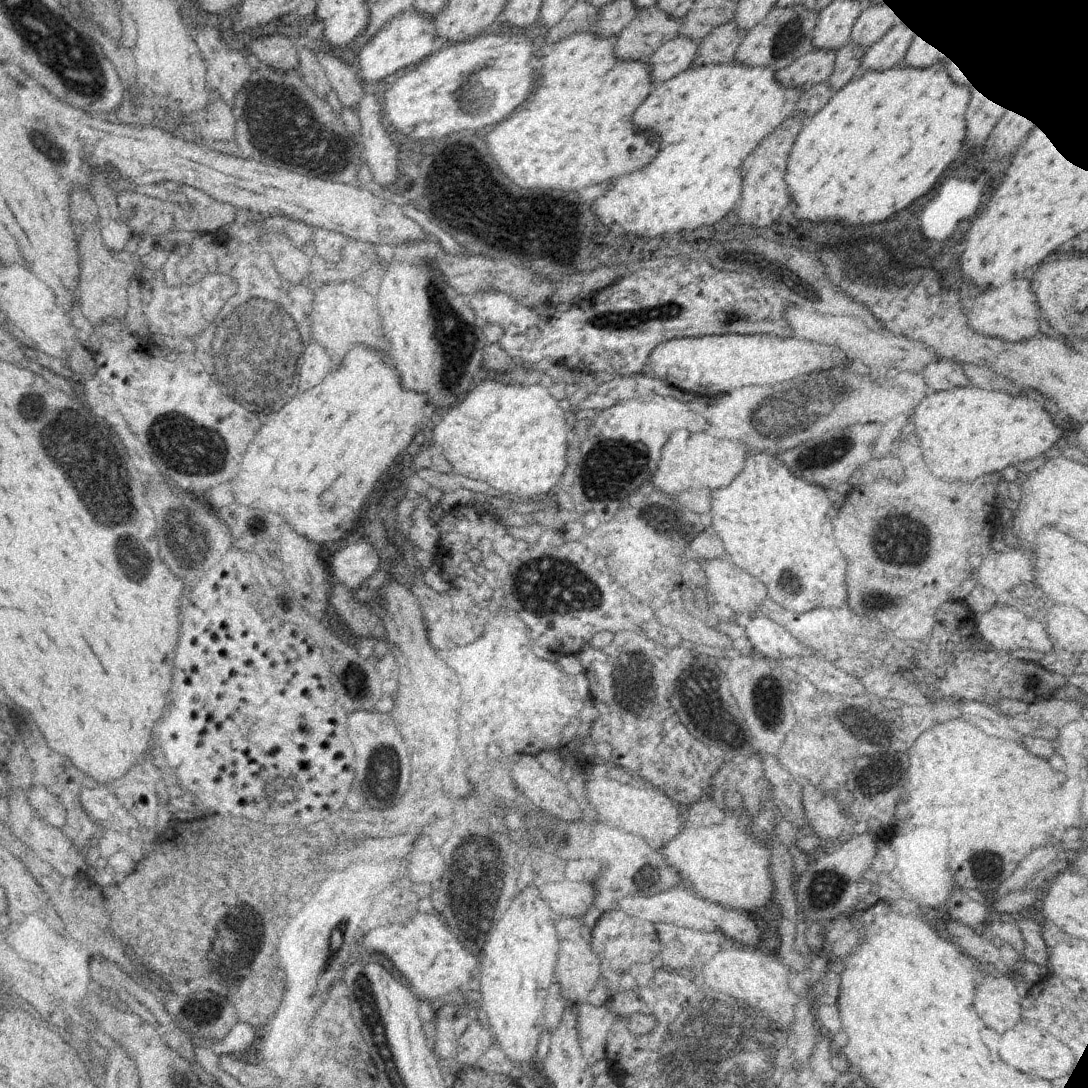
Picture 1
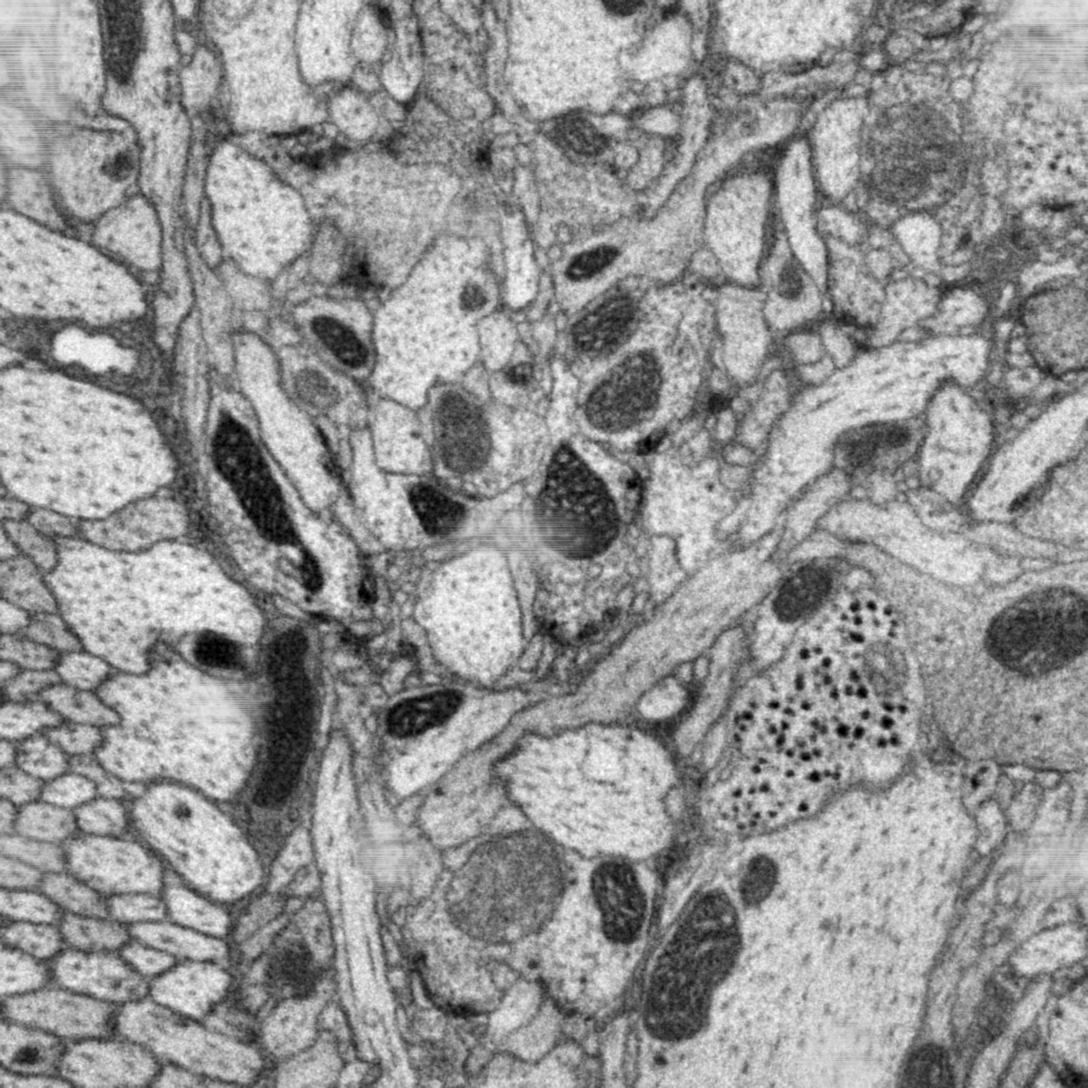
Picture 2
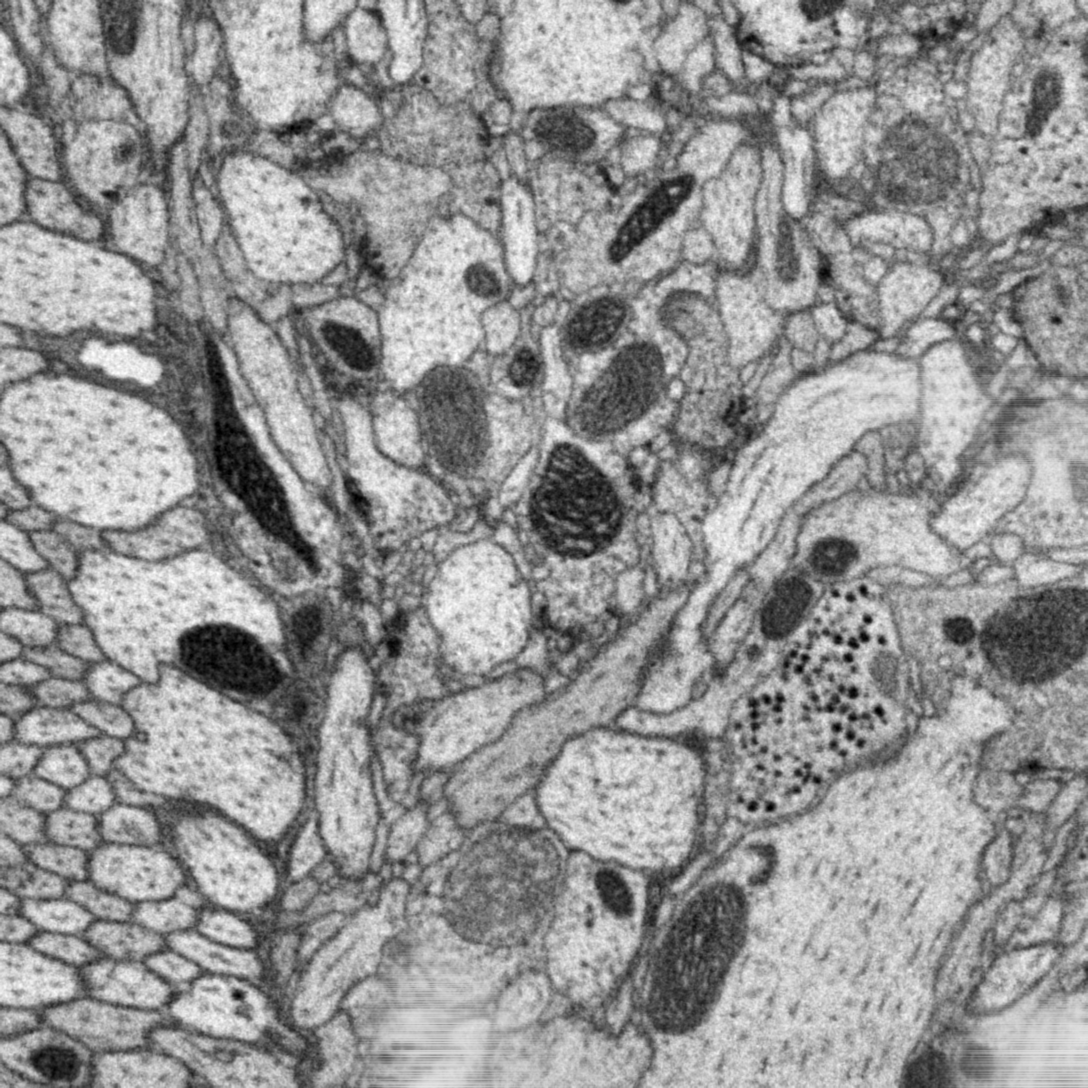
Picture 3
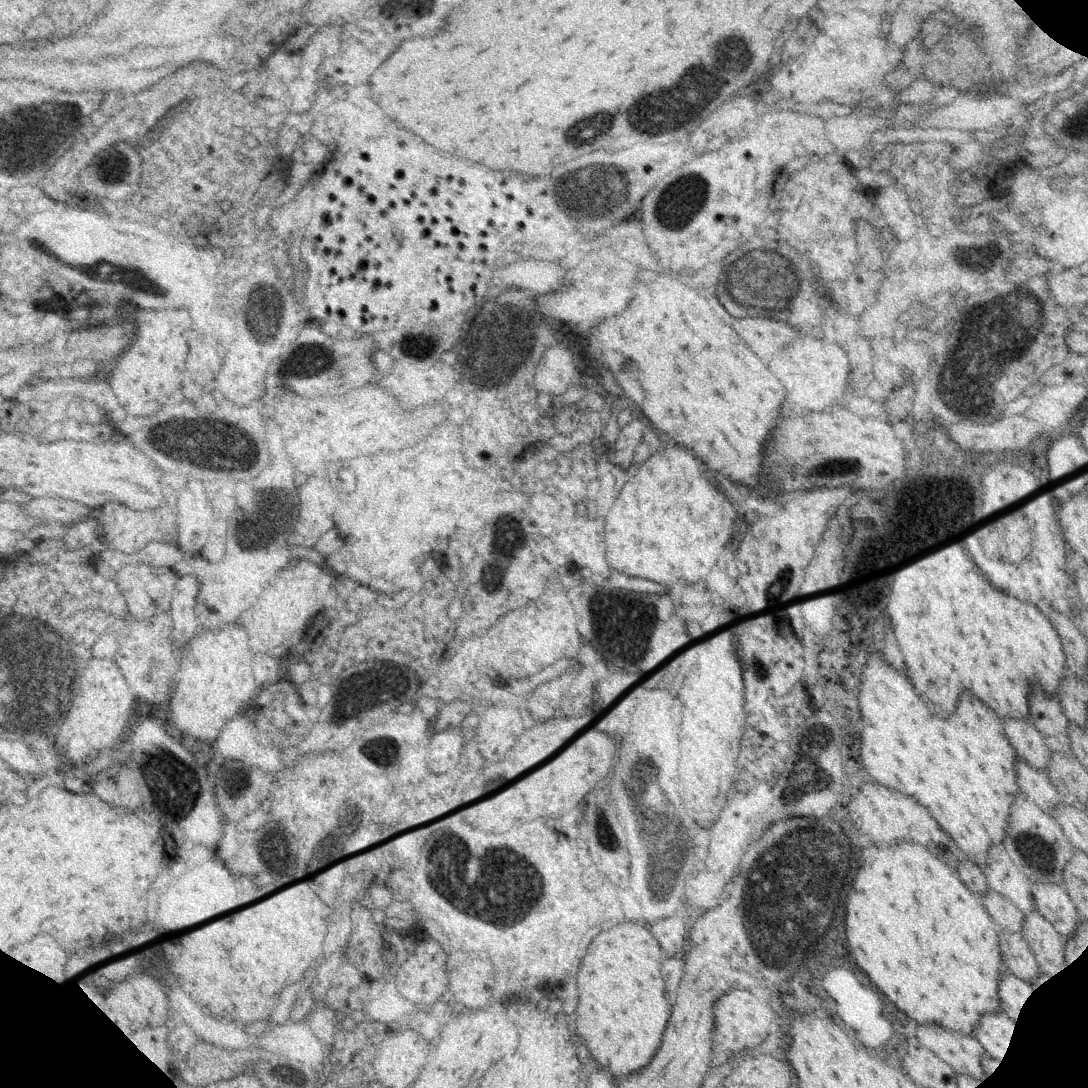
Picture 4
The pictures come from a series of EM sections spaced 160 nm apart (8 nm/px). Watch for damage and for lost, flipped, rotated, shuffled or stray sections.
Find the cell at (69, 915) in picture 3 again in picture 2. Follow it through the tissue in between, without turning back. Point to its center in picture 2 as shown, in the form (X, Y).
(29, 906)

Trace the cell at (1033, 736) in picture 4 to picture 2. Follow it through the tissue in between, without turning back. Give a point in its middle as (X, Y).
(82, 670)

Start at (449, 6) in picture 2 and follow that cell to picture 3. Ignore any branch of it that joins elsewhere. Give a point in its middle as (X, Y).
(470, 0)

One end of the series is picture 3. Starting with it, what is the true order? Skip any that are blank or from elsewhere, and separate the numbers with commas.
3, 2, 1, 4

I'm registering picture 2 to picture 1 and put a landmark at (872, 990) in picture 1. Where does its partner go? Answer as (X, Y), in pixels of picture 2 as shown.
(787, 46)

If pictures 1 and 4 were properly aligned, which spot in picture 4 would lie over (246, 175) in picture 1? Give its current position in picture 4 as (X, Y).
(945, 292)

